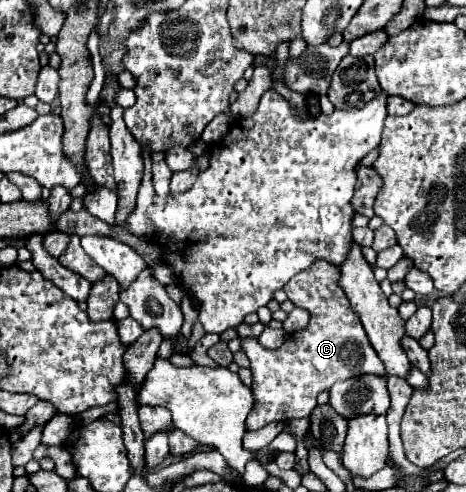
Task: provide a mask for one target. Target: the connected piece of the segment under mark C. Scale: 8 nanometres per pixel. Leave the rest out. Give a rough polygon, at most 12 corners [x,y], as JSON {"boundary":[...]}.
{"boundary":[[338,267],[284,291],[310,313],[280,349],[242,339],[256,401],[248,431],[308,417],[318,393],[384,377]]}

